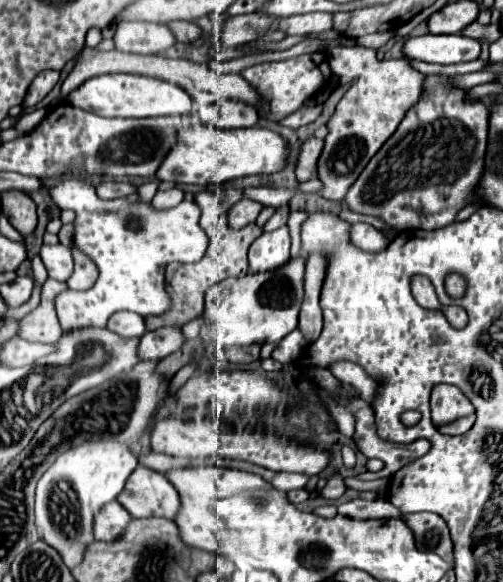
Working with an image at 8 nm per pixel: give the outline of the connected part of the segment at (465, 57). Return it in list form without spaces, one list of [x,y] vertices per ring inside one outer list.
[[[425,34],[409,38],[403,46],[405,58],[435,62],[435,64],[459,64],[477,60],[481,44],[475,38],[463,34]]]

